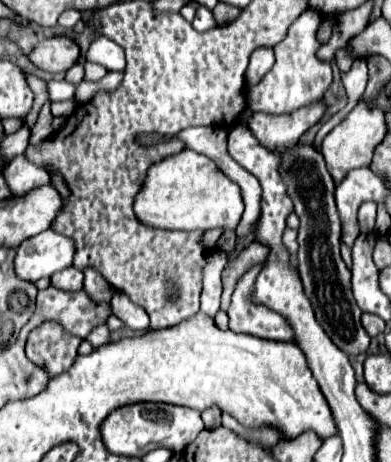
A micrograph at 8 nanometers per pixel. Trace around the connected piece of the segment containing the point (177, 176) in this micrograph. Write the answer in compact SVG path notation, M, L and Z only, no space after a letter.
M184 150L162 164L154 164L148 172L142 192L138 192L134 202L134 212L138 220L154 228L170 230L212 230L224 228L224 236L216 242L222 252L232 252L236 248L236 226L244 212L244 202L240 196L240 186L232 182L208 156L194 150Z

